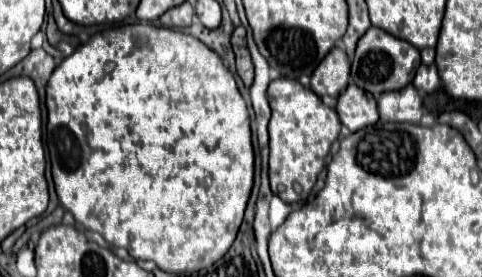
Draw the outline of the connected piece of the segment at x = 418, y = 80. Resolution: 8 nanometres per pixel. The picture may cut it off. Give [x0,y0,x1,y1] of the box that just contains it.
[413,64,439,94]

